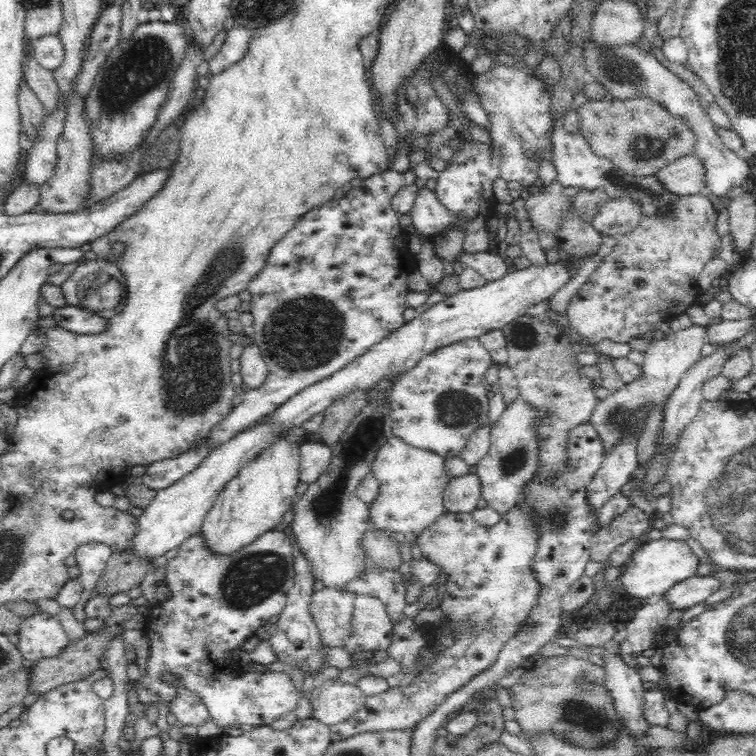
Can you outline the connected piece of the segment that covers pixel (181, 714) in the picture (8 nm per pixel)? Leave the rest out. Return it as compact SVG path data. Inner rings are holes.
M186 688L177 690L174 700L168 702L168 710L182 726L198 727L211 717L201 697Z

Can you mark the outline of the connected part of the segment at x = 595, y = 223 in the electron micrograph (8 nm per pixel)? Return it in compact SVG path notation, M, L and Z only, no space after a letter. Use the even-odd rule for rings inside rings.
M610 199L587 221L601 235L617 237L635 229L642 219L642 209L636 201Z

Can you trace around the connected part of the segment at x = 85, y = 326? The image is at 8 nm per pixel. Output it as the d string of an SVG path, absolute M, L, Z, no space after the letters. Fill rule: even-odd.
M68 303L55 307L52 317L60 328L65 328L76 334L96 334L102 332L107 325L107 319L93 310Z

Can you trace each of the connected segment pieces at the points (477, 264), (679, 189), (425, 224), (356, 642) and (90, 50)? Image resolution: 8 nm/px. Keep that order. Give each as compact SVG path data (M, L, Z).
M462 249L455 256L454 262L456 261L462 267L469 266L473 268L487 281L499 280L510 272L510 268L506 267L506 262L498 253L492 254L487 251L474 253Z
M694 153L666 164L657 173L657 178L678 197L705 193L705 167L701 158Z
M428 188L419 190L410 210L416 232L426 237L439 235L453 224L453 213L448 211Z
M366 594L354 600L355 634L345 643L350 653L387 650L393 638L393 627L384 603Z
M108 5L99 14L90 34L86 54L84 54L82 72L76 80L76 91L80 95L86 96L92 90L92 84L94 84L102 64L106 62L112 48L122 39L122 20L122 5Z

